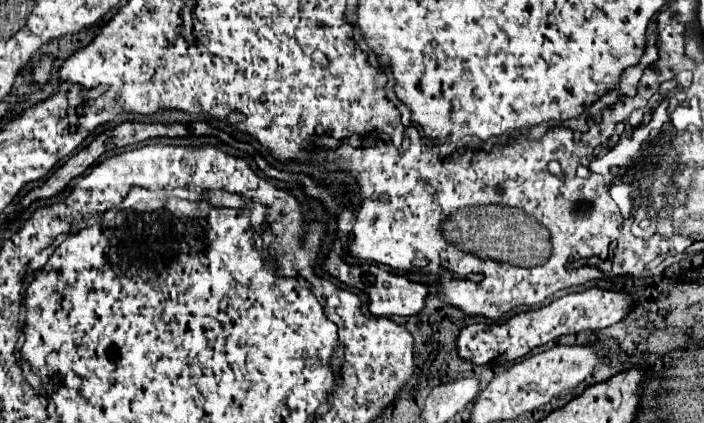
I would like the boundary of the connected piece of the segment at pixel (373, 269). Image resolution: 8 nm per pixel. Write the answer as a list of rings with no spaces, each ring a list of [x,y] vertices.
[[[339,238],[337,242],[333,242],[325,268],[333,278],[337,274],[337,278],[343,284],[365,292],[367,298],[369,298],[369,312],[373,316],[387,316],[387,318],[389,316],[413,316],[423,308],[425,298],[427,298],[427,286],[425,284],[411,282],[405,276],[395,276],[385,266],[379,266],[379,264],[355,264],[355,266],[347,264],[343,260],[343,254],[345,254],[343,244],[347,244],[347,238]]]

